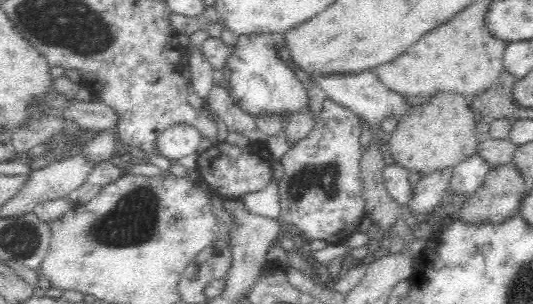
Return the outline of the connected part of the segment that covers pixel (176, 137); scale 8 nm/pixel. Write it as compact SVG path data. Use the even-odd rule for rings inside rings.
M174 122L158 135L155 143L158 148L156 153L176 161L197 152L202 140L202 133L195 126L187 122Z

